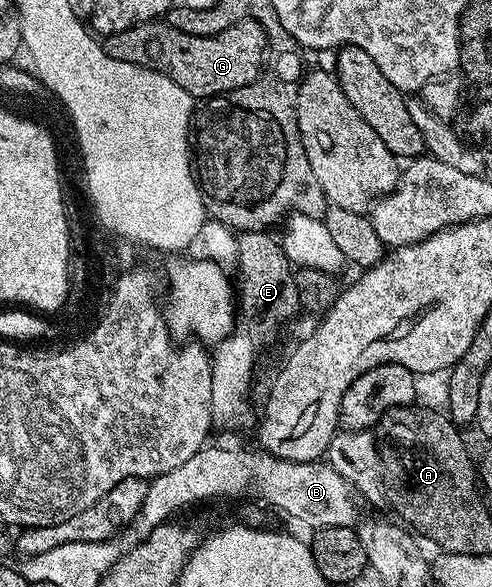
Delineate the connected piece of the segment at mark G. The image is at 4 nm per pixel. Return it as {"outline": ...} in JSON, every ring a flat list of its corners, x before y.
{"outline":[[241,19,216,31,219,31,216,35,199,35,195,31,173,29,173,25,166,21,156,21,133,25,133,29,108,35,102,40,102,45,103,51,109,57,161,73,169,77,169,81,181,85,181,89,185,89,185,93,189,93,192,100,206,101,214,95,224,95,226,91,248,87,256,82,261,75,259,70,263,67,263,54,267,51,268,28,260,25,256,19]]}

